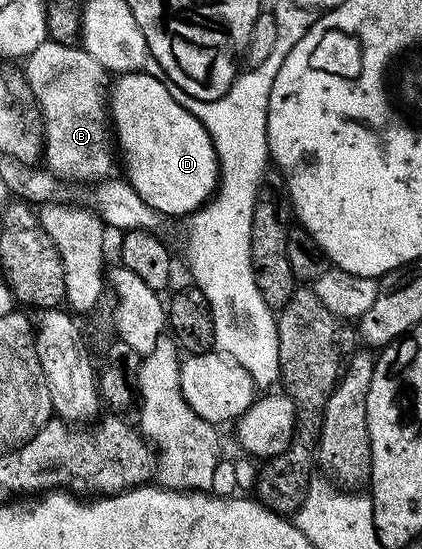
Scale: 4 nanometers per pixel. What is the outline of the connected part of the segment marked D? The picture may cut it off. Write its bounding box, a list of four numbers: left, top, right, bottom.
[107,71,217,217]

